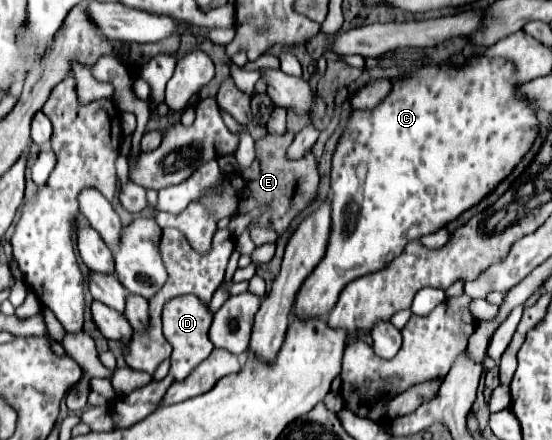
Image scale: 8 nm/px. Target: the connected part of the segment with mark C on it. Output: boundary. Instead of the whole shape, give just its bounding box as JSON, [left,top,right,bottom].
[294,57,536,321]

